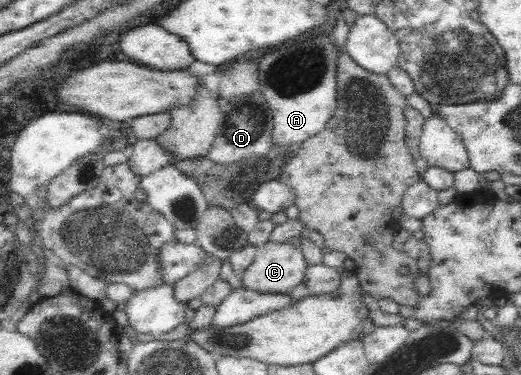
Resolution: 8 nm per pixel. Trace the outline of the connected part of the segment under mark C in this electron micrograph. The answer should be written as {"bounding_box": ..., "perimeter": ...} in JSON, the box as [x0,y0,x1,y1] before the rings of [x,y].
{"bounding_box":[240,242,307,294],"perimeter":[[[266,242],[258,245],[254,261],[240,275],[242,287],[254,293],[284,294],[304,282],[307,265],[303,251],[290,242]]]}

